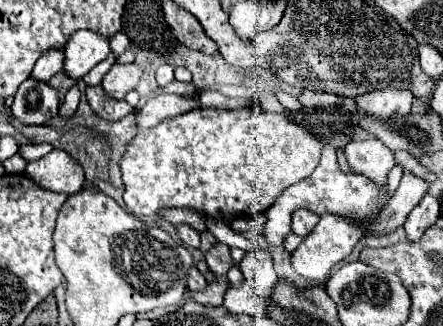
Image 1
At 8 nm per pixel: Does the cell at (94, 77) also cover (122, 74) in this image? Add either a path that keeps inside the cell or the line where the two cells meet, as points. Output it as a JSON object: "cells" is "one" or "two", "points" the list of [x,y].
{"cells":"two","points":[[101,85],[104,75],[106,75],[106,73],[108,73],[108,71],[112,68],[112,65],[115,64]]}

